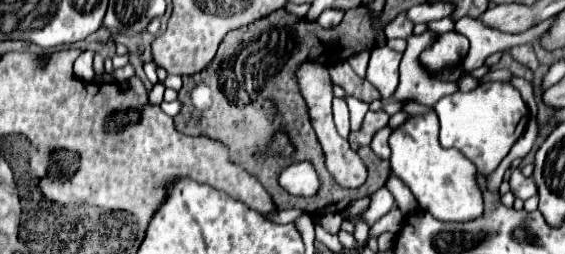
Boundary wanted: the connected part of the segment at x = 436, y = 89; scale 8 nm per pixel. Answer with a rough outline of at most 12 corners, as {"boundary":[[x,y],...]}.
{"boundary":[[435,33],[411,35],[401,59],[397,103],[433,107],[457,91],[457,83],[431,79],[419,53]]}

